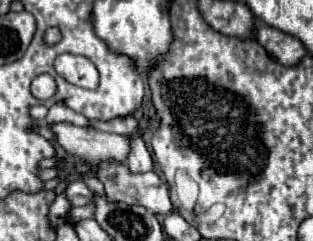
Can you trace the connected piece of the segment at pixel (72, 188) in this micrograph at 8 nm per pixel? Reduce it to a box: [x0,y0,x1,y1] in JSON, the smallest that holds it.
[64,181,92,207]

